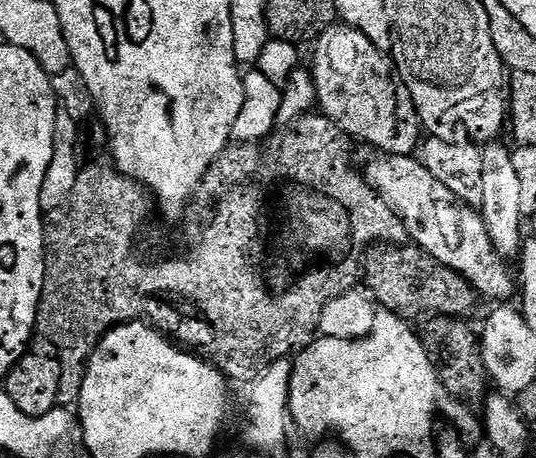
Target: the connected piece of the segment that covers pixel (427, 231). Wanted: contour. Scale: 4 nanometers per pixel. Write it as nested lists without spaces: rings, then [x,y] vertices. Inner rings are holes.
[[[380,153],[375,157],[379,158],[373,159],[368,164],[367,170],[365,169],[367,182],[399,215],[407,229],[407,237],[414,245],[429,252],[429,256],[436,258],[442,266],[453,268],[453,272],[460,274],[475,289],[476,295],[483,297],[484,294],[487,298],[507,300],[514,290],[516,293],[516,279],[513,277],[512,271],[511,274],[507,271],[508,263],[494,247],[483,217],[476,207],[460,202],[457,196],[453,196],[453,192],[449,192],[449,188],[445,188],[445,184],[441,184],[441,180],[437,180],[437,176],[433,176],[433,172],[429,172],[429,168],[425,168],[418,157],[385,153]]]

